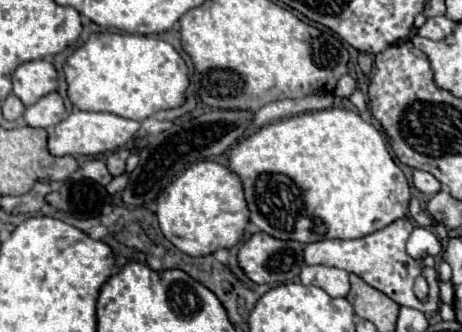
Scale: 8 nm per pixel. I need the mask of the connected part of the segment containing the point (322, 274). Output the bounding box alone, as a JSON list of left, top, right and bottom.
[299,265,349,297]

